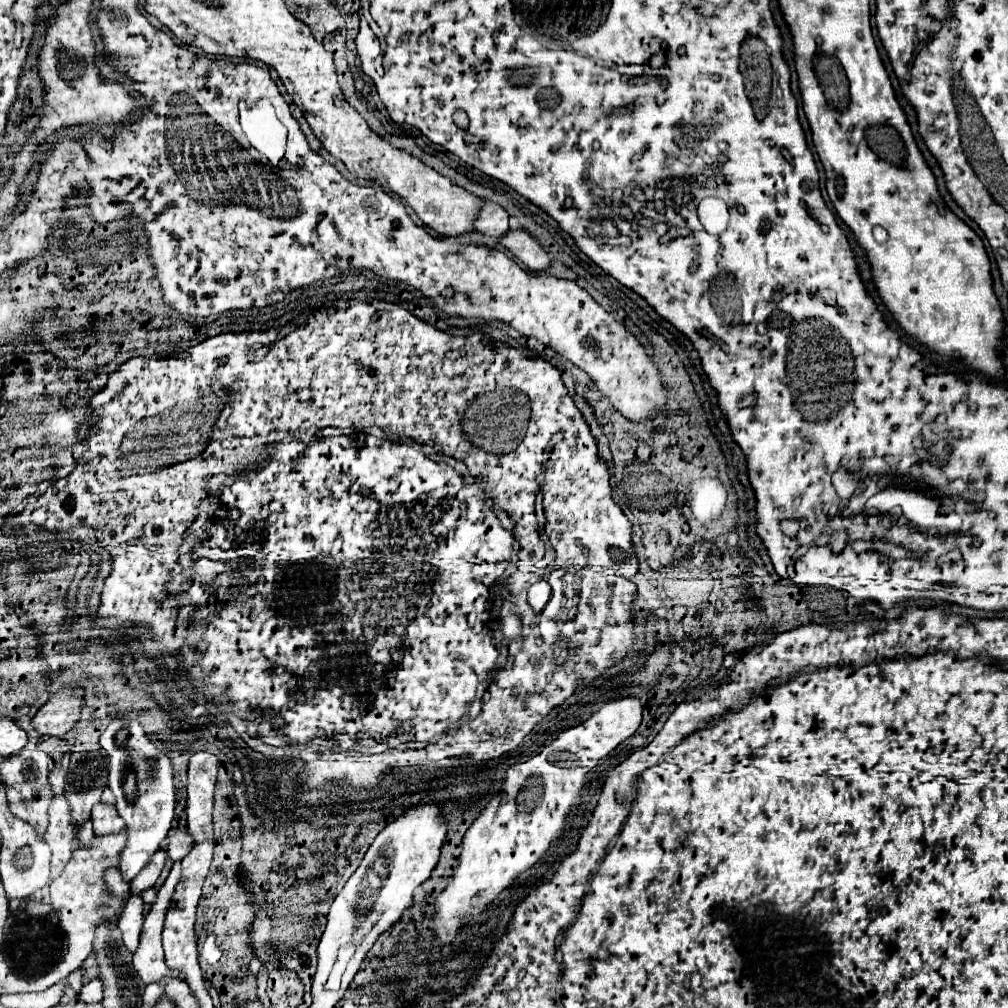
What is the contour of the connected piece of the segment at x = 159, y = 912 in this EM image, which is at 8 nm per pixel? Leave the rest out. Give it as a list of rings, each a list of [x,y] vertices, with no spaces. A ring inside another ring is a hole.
[[[174,862],[170,876],[166,878],[164,886],[158,890],[158,898],[152,904],[152,910],[148,912],[148,916],[144,920],[140,944],[138,944],[138,950],[134,952],[134,970],[138,972],[138,976],[142,978],[144,984],[160,982],[166,976],[180,978],[178,970],[172,970],[172,968],[168,970],[168,966],[164,962],[164,950],[162,950],[164,920],[166,920],[166,912],[172,902],[174,888],[180,882],[180,872],[182,872],[180,862]]]

